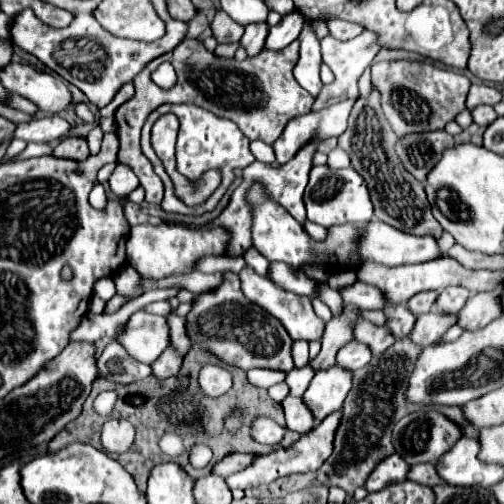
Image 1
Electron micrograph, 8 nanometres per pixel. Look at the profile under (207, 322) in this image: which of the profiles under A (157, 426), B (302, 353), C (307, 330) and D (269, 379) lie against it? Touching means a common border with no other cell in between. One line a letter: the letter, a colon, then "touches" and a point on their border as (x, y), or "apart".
A: touches (208, 349)
B: touches (291, 354)
C: touches (264, 309)
D: touches (267, 367)

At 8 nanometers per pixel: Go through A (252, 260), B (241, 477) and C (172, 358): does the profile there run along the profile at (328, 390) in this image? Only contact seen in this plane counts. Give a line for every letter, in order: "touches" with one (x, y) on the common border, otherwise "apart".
A: apart
B: touches (328, 414)
C: apart

